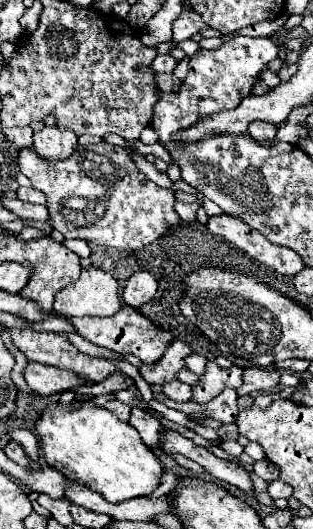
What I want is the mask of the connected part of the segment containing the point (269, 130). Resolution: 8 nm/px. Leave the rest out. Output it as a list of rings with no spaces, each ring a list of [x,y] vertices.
[[[253,121],[247,129],[255,139],[265,139],[265,141],[275,141],[277,135],[277,125],[267,123],[267,121]]]

